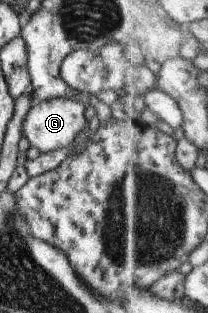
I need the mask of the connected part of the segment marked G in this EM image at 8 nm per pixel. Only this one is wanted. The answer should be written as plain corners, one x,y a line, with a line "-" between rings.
51,98
45,102
39,102
33,105
33,108
27,112
25,122
23,122
23,136
29,140
29,144
33,148
38,148
39,152
53,152
59,148
69,146
77,134
81,134
81,130
85,128
85,112
86,105
80,100
73,98

